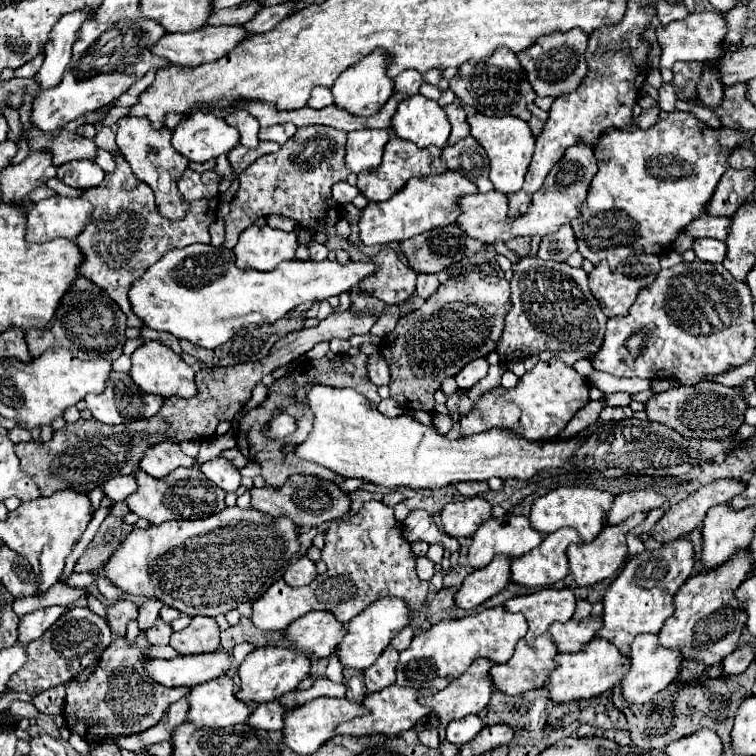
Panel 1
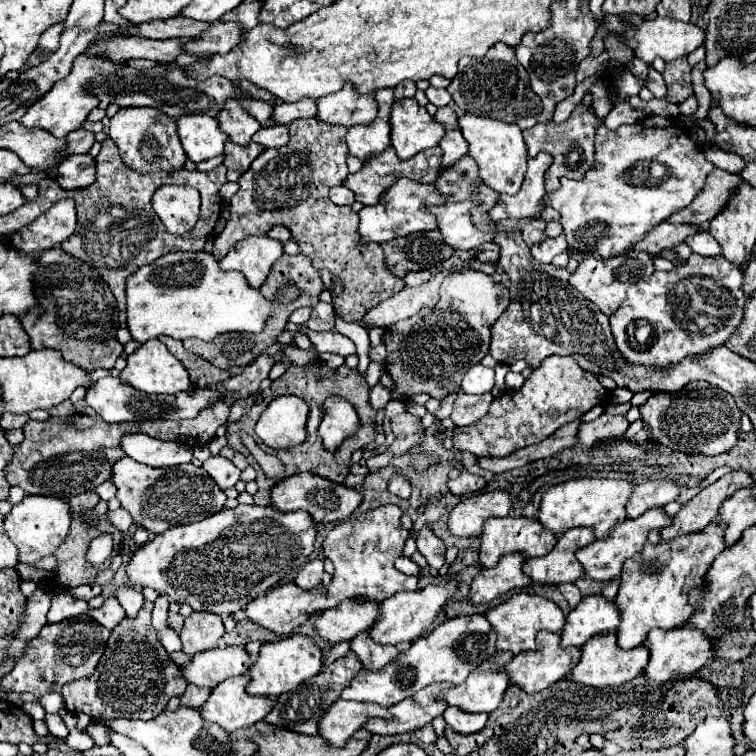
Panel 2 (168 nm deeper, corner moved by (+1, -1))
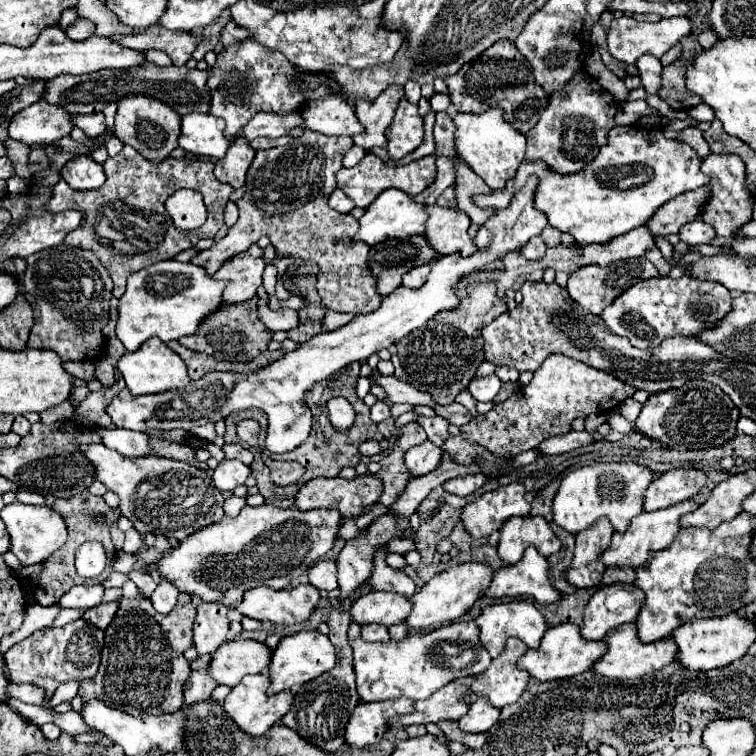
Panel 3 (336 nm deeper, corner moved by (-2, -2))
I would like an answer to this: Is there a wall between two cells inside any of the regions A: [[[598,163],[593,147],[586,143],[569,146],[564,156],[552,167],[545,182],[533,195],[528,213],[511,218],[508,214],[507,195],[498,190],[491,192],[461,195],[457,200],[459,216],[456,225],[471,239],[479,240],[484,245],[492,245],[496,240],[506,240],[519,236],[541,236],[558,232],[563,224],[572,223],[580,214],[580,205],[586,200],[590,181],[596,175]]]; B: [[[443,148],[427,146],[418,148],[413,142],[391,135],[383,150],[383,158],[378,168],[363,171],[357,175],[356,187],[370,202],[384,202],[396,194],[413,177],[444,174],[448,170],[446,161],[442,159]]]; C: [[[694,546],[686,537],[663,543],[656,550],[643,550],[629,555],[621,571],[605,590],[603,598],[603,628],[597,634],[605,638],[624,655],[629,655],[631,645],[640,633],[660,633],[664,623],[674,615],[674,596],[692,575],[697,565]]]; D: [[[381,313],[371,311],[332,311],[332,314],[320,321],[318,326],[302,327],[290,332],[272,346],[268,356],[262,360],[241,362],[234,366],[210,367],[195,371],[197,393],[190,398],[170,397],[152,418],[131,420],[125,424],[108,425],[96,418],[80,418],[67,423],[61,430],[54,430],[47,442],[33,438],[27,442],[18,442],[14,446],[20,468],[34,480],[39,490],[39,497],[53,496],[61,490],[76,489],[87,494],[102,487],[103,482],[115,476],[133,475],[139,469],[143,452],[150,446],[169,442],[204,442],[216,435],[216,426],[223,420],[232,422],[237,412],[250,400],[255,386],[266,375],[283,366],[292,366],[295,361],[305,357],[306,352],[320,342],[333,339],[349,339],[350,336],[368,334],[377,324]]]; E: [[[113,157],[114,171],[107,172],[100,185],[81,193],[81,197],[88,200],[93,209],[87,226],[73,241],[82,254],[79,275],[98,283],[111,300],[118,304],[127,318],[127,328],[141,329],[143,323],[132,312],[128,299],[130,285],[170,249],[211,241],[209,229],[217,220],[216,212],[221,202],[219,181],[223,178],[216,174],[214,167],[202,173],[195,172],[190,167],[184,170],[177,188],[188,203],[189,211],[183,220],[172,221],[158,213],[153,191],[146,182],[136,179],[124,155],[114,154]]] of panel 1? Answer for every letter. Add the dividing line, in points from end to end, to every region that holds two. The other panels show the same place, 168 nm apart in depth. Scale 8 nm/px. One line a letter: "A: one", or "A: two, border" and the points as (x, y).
A: one
B: one
C: one
D: one
E: one

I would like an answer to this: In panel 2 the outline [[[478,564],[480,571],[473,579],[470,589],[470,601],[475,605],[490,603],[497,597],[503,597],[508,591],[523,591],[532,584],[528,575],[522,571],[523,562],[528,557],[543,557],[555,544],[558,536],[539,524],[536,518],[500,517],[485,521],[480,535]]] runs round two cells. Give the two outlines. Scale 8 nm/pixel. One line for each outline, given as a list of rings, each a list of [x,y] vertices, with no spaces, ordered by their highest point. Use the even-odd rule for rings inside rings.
[[[524,516],[488,519],[480,537],[481,547],[478,551],[480,568],[495,567],[502,556],[510,553],[521,553],[524,558],[543,557],[555,547],[558,539],[558,536],[541,526],[538,519]]]
[[[510,553],[502,556],[495,567],[480,568],[471,583],[471,603],[488,604],[497,597],[505,596],[508,591],[523,591],[532,584],[529,576],[522,571],[525,560],[521,553]]]

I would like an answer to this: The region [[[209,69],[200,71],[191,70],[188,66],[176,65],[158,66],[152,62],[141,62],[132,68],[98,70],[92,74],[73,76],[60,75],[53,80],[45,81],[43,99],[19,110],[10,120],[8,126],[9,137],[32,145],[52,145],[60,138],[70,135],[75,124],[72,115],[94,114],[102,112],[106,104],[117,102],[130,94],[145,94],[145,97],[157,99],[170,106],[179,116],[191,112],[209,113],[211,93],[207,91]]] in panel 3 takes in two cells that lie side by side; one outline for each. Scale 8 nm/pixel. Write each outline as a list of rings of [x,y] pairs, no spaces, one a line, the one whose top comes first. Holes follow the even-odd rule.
[[[144,61],[132,68],[106,68],[83,76],[60,75],[53,80],[45,81],[43,99],[48,104],[60,106],[71,115],[102,112],[106,104],[118,103],[122,97],[130,94],[145,94],[145,97],[164,102],[164,105],[173,108],[179,116],[185,116],[191,112],[209,113],[211,106],[211,93],[207,91],[209,73],[209,69],[191,70],[186,65],[181,67],[170,65],[164,68]]]
[[[44,99],[19,110],[10,120],[9,137],[32,145],[52,145],[70,135],[75,124],[72,115],[60,106],[48,104]]]

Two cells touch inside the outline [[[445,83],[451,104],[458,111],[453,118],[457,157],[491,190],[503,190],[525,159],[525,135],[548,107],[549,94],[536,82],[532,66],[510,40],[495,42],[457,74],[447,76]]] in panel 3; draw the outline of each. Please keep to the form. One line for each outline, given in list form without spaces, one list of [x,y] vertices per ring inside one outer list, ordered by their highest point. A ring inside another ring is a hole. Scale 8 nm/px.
[[[499,40],[460,68],[457,74],[447,76],[451,104],[458,113],[479,115],[497,106],[505,112],[505,120],[520,134],[526,135],[540,119],[540,114],[548,107],[549,94],[536,82],[533,68],[520,54],[514,42]]]
[[[497,106],[491,107],[479,115],[457,113],[453,118],[456,125],[455,149],[457,157],[470,166],[470,169],[491,190],[503,190],[508,181],[516,176],[516,172],[523,160],[527,148],[524,134],[520,134],[505,120],[505,112]]]

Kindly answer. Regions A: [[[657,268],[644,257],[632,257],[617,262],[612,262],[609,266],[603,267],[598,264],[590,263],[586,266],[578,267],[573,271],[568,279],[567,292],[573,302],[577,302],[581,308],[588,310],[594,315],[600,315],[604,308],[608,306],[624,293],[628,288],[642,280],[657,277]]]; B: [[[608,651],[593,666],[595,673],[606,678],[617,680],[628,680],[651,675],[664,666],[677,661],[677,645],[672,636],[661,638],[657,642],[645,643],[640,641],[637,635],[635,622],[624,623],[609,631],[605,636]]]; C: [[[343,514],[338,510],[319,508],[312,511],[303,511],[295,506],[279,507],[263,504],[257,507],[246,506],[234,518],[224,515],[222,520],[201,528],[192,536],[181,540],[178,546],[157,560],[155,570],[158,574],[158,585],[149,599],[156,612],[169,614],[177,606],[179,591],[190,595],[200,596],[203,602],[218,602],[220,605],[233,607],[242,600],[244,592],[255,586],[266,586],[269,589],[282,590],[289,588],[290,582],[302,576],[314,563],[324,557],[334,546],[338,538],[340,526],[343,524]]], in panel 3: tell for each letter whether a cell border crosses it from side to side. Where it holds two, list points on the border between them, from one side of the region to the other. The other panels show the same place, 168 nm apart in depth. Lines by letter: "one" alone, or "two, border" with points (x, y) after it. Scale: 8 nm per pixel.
A: one
B: one
C: two, border (158, 576), (166, 576), (179, 590)

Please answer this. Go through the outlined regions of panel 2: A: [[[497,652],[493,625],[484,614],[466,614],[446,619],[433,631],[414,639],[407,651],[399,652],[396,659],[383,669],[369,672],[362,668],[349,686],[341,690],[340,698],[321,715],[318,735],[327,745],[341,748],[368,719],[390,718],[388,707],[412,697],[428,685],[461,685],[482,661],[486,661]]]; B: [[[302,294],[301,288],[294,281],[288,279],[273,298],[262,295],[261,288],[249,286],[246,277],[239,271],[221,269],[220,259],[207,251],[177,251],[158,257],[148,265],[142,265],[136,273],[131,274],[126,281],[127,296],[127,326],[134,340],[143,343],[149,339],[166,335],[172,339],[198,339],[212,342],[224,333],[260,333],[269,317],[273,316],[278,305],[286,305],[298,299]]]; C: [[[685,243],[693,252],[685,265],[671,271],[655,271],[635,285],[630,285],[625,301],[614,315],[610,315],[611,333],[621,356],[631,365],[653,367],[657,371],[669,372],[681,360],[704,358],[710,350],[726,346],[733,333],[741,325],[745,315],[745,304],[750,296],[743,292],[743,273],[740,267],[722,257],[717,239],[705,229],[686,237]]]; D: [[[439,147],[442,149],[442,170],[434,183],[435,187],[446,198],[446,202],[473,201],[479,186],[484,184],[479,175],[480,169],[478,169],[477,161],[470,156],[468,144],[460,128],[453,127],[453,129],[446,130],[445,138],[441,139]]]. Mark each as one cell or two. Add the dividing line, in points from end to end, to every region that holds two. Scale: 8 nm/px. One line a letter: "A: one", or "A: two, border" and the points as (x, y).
A: two, border (339, 698), (376, 702), (387, 708)
B: one
C: two, border (693, 253), (702, 256), (721, 255)
D: two, border (467, 151), (453, 164), (442, 168)

